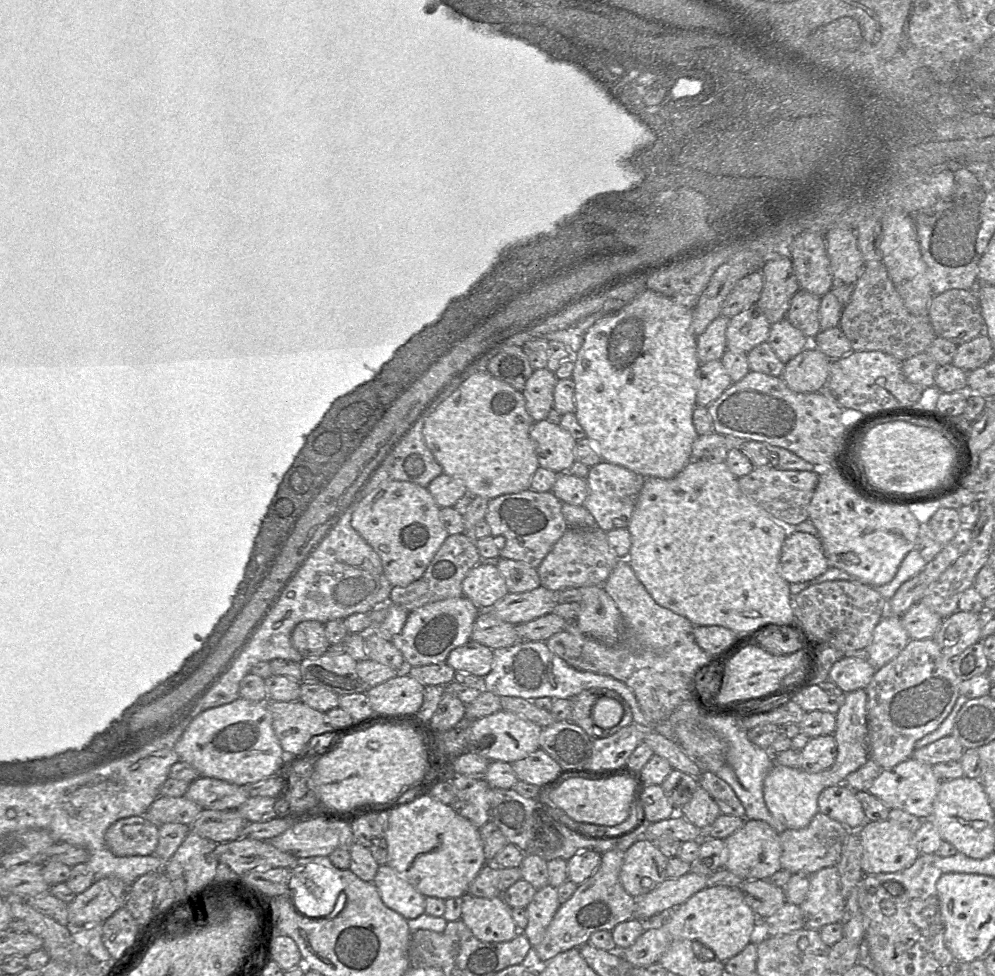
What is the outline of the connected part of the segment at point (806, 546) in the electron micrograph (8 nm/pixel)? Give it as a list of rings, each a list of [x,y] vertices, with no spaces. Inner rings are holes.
[[[795,531],[785,539],[780,574],[789,584],[812,580],[828,568],[829,563],[818,536]]]

